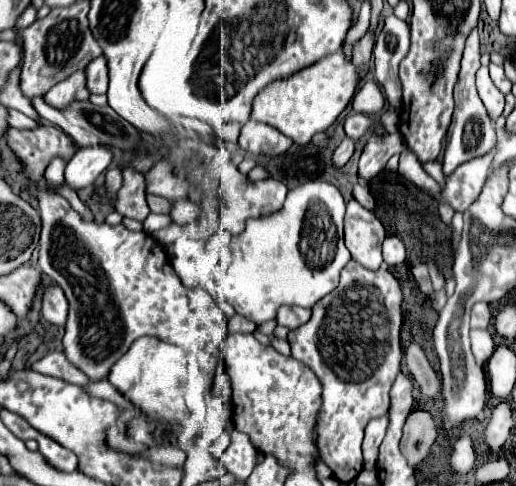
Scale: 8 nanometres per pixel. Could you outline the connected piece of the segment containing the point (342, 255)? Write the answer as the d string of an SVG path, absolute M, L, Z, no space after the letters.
M309 181L287 193L285 205L267 217L249 219L245 231L231 239L233 261L229 265L223 293L227 301L235 307L235 311L255 325L261 325L269 319L277 317L277 309L281 305L299 305L313 307L319 299L323 299L329 291L333 291L339 283L341 269L349 263L351 255L343 245L343 217L345 217L345 201L341 191L327 181Z

